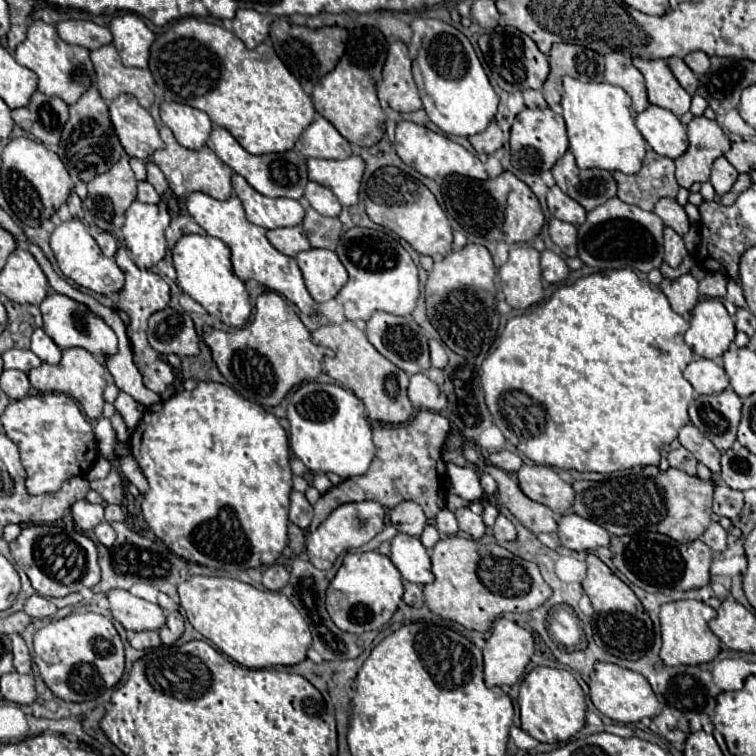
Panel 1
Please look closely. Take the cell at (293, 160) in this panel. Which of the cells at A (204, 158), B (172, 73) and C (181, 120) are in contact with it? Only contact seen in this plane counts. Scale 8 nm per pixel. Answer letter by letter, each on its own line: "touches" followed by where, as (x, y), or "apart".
A: touches (220, 158)
B: touches (244, 147)
C: touches (210, 134)

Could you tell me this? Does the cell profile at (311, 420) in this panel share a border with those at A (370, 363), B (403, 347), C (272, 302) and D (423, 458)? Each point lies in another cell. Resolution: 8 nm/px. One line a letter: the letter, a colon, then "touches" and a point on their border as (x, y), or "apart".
A: touches (358, 399)
B: apart
C: touches (298, 386)
D: touches (372, 458)

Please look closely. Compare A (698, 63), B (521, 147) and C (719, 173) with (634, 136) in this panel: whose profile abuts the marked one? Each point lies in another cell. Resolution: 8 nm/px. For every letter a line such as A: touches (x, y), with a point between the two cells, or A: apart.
A: apart
B: touches (566, 132)
C: apart

